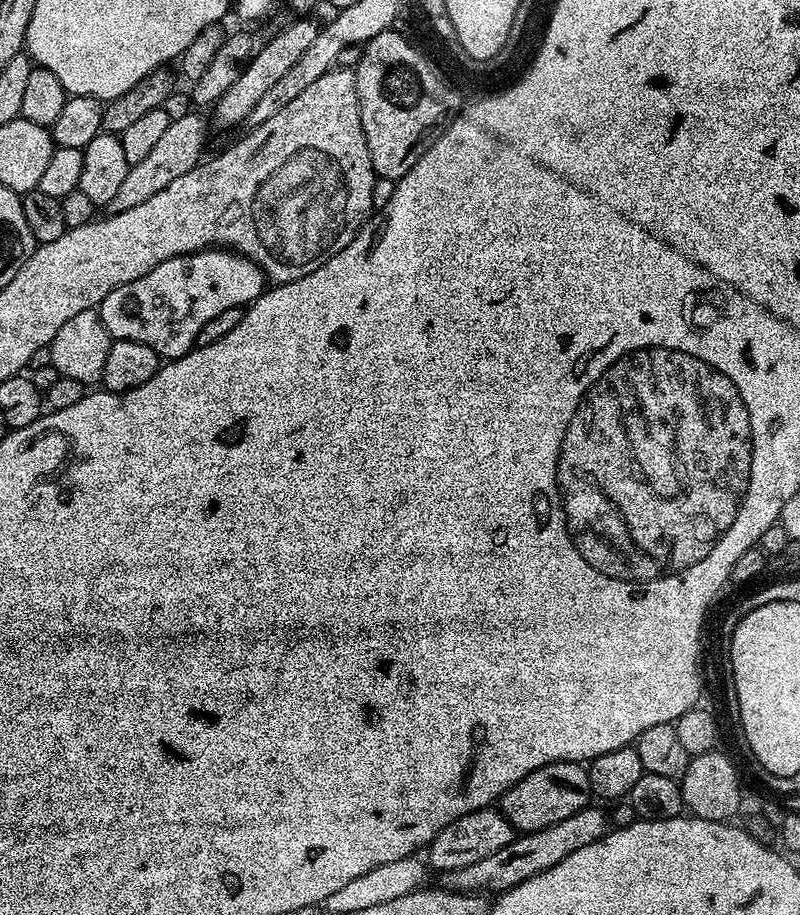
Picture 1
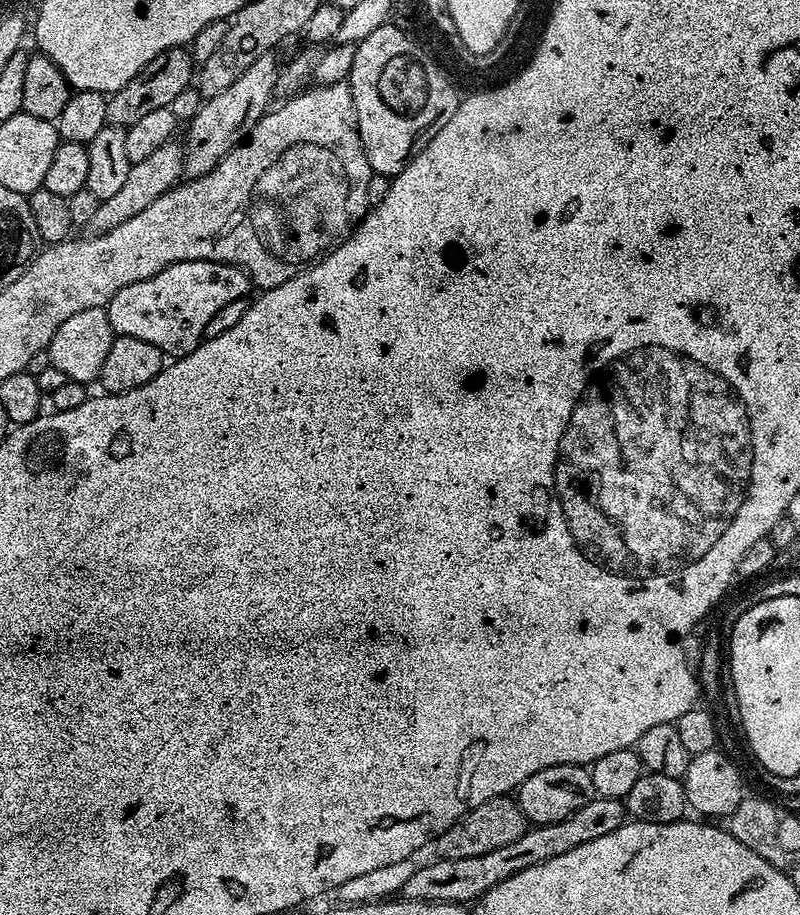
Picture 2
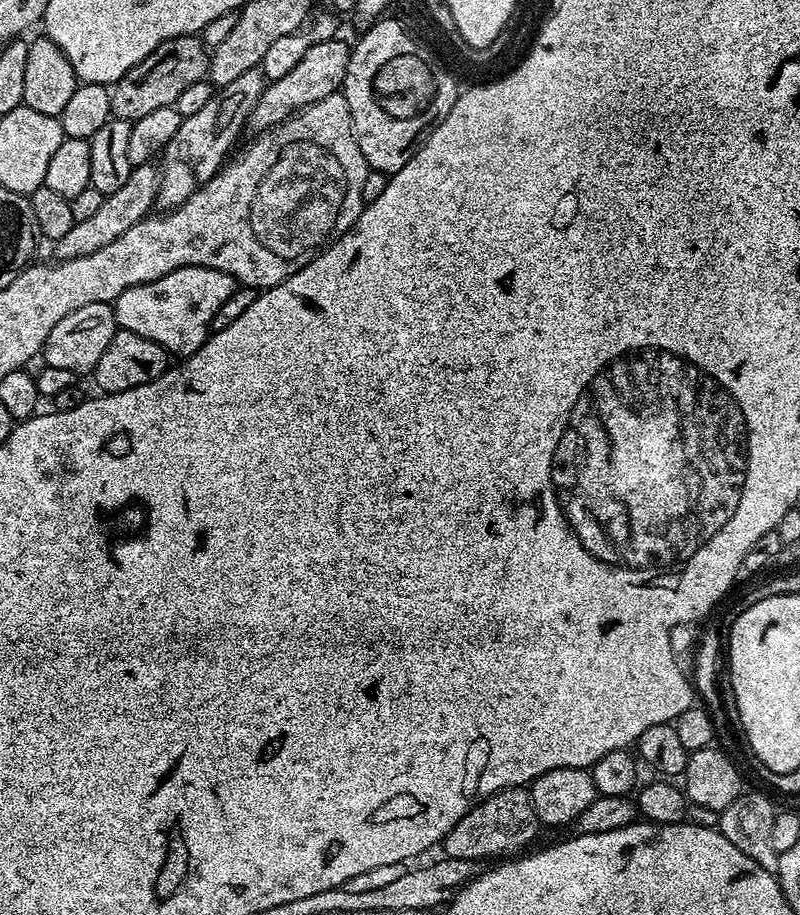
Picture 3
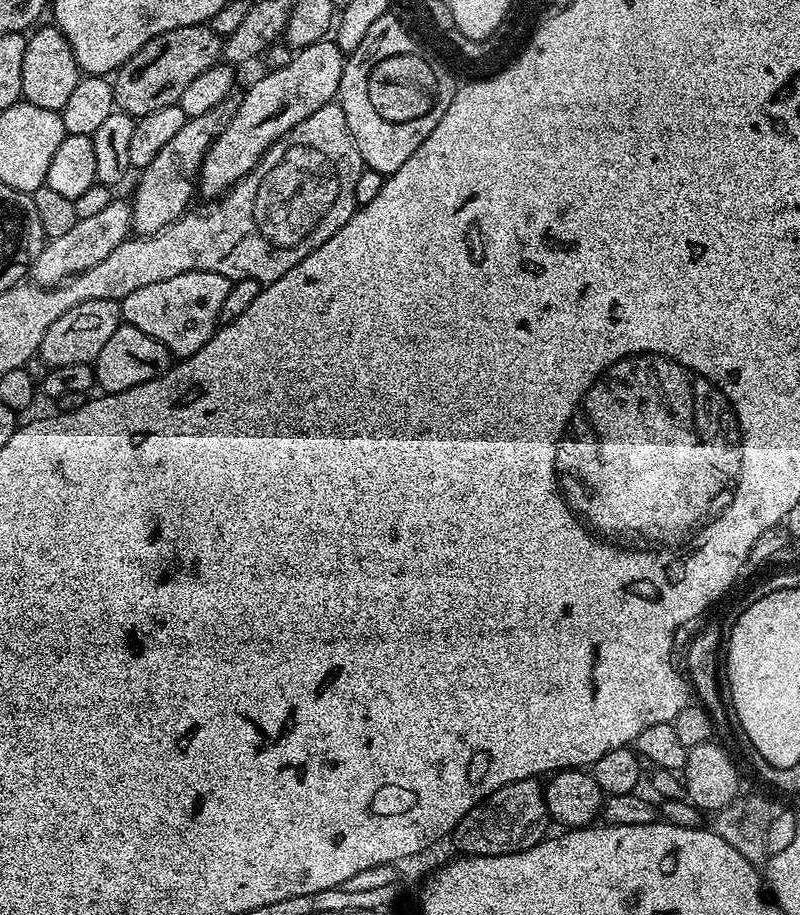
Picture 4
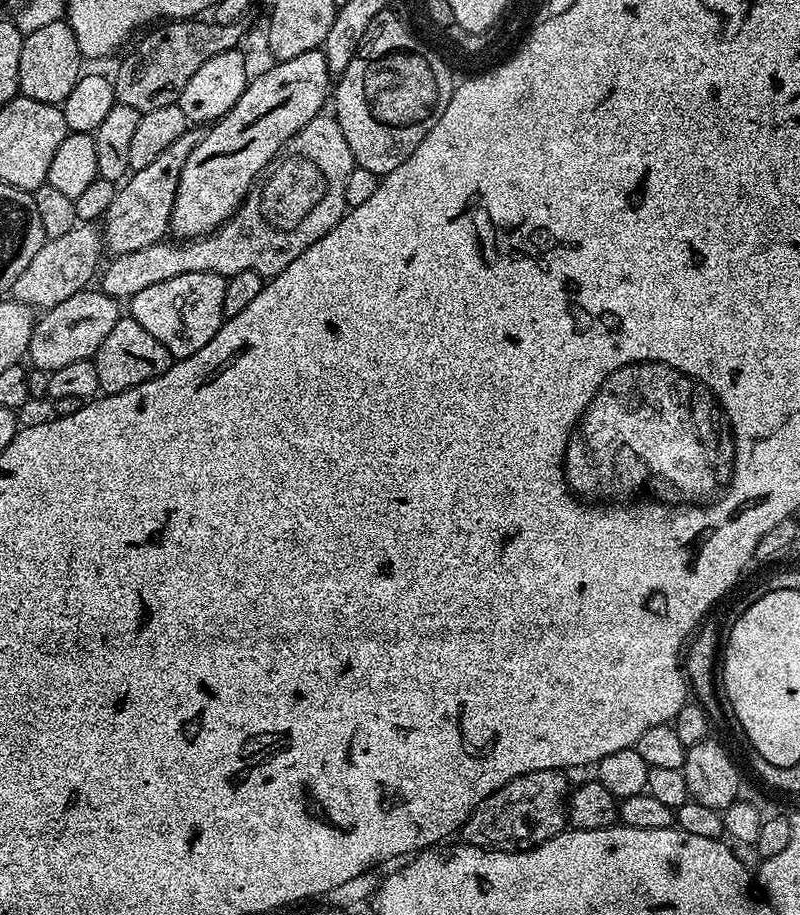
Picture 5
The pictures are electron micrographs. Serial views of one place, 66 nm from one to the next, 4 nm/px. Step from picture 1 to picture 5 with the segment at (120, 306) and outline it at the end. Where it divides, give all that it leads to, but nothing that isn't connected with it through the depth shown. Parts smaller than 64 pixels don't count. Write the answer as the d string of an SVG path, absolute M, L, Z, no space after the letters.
M209 272L198 274L178 274L178 278L166 278L166 282L154 282L146 290L130 297L131 319L143 326L149 334L154 334L173 358L183 358L198 354L214 334L218 334L224 323L224 299L226 298L225 277Z

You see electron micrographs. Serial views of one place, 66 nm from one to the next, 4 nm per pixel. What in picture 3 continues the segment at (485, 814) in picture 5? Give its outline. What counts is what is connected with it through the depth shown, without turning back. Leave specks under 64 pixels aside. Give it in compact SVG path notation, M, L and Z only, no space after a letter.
M527 787L503 788L500 792L487 796L482 803L475 806L460 819L458 826L450 830L442 841L443 855L450 860L471 860L481 862L491 856L506 858L511 854L521 853L527 849L536 831L542 825L532 805L532 793Z

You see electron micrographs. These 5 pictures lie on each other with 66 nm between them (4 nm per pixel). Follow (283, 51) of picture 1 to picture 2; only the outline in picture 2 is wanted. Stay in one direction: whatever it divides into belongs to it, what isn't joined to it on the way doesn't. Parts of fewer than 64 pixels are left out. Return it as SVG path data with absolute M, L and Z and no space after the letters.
M275 51L262 54L262 58L252 63L242 78L236 79L227 90L222 90L222 94L207 97L201 103L198 114L187 121L188 137L182 140L185 177L201 176L214 170L214 166L218 166L218 162L222 162L230 150L240 145L252 127L269 111L273 103L271 100L276 96L276 83L282 67L281 61L276 61L276 55Z

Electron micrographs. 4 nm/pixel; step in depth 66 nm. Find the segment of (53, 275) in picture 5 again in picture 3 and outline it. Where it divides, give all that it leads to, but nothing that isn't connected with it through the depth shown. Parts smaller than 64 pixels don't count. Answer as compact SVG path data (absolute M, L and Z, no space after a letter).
M155 163L135 165L130 178L126 178L126 183L123 184L121 189L105 195L101 209L93 217L86 218L83 222L76 222L69 234L55 241L55 257L69 260L70 258L92 254L95 250L108 246L119 235L124 234L126 230L130 230L130 226L134 226L153 211L159 189L160 168Z

